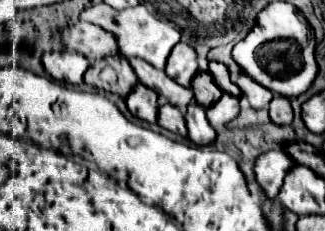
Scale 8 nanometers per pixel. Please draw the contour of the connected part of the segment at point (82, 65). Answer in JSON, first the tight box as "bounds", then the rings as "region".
{"bounds":[43,52,89,86],"region":[[[51,52],[43,56],[43,66],[47,74],[59,82],[69,82],[73,86],[83,84],[83,74],[89,68],[89,62],[85,56],[77,52]]]}

